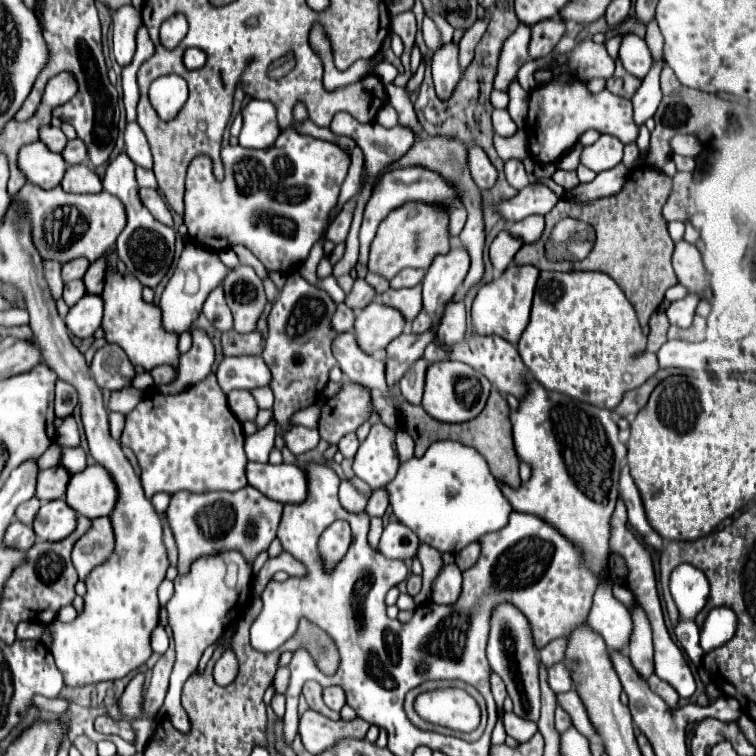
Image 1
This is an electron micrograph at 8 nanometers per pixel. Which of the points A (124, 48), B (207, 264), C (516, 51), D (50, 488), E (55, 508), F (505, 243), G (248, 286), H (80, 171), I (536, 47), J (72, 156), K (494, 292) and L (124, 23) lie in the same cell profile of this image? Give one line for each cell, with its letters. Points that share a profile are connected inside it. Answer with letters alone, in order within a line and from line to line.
A L
B
C
D
E
F
G
H
I
J
K

